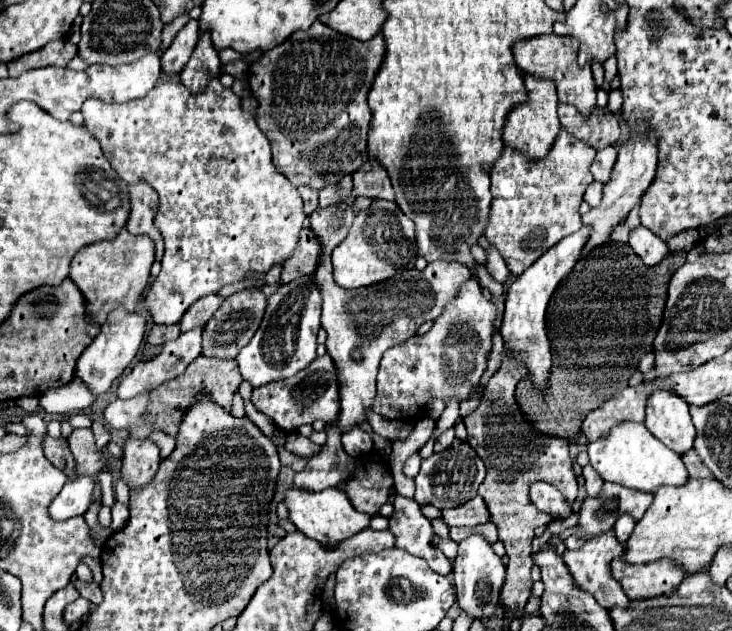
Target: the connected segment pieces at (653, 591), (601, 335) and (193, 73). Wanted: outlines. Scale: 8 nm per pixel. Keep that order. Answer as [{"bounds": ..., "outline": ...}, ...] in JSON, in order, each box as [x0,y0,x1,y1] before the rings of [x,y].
[{"bounds":[611,558,683,600],"outline":[[[623,558],[611,562],[613,578],[625,588],[631,600],[653,598],[671,592],[681,584],[683,572],[671,564],[671,560],[659,560],[657,564],[625,564]]]},{"bounds":[515,244,685,442],"outline":[[[607,244],[595,248],[557,286],[547,308],[547,332],[551,334],[549,340],[553,348],[549,392],[545,398],[537,394],[537,390],[533,390],[533,386],[529,384],[529,378],[523,378],[515,390],[517,404],[535,430],[547,436],[559,436],[567,438],[569,442],[577,442],[583,418],[591,410],[603,406],[603,402],[609,400],[613,394],[627,388],[627,382],[631,374],[637,370],[639,360],[643,358],[643,354],[651,352],[657,328],[661,326],[669,280],[681,264],[685,264],[685,252],[673,252],[659,266],[647,268],[641,264],[641,258],[631,252],[629,244],[627,246]]]},{"bounds":[179,34,221,94],"outline":[[[203,34],[199,38],[199,44],[197,44],[189,64],[185,66],[185,70],[181,72],[179,78],[193,94],[199,94],[205,90],[205,86],[211,78],[219,78],[219,76],[221,76],[219,54],[211,44],[209,34]]]}]

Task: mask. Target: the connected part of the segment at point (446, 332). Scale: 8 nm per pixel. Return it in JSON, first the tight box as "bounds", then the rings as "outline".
{"bounds":[373,278,497,422],"outline":[[[469,278],[427,334],[413,336],[409,342],[393,346],[383,354],[373,410],[389,420],[411,422],[415,414],[427,408],[431,398],[467,400],[479,386],[487,368],[487,358],[493,346],[491,338],[493,332],[497,332],[495,318],[495,304],[483,298],[479,282]]]}

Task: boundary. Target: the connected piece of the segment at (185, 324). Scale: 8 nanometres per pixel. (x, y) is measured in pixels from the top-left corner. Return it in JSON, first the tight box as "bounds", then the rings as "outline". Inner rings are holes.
{"bounds":[179,294,223,332],"outline":[[[219,294],[205,296],[205,298],[197,300],[197,302],[185,312],[185,316],[181,318],[181,322],[179,322],[181,332],[189,332],[189,330],[193,330],[193,328],[197,328],[197,326],[205,326],[205,324],[209,322],[209,318],[217,312],[217,308],[221,306],[221,302],[223,302],[223,298],[221,298]]]}

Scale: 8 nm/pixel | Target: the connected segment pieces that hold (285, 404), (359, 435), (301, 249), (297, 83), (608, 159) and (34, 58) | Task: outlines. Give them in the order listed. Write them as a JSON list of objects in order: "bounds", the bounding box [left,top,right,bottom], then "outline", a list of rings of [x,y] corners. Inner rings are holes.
[{"bounds":[251,354,339,432],"outline":[[[325,354],[321,358],[315,358],[305,370],[289,380],[279,380],[261,388],[253,388],[251,402],[255,410],[269,416],[285,432],[295,432],[301,424],[313,424],[315,420],[335,420],[335,416],[339,414],[339,382],[331,356]]]},{"bounds":[341,426,373,458],"outline":[[[353,426],[351,430],[343,432],[341,436],[341,444],[343,444],[343,450],[357,458],[357,456],[363,456],[365,452],[369,452],[373,448],[373,440],[371,440],[371,434],[361,430],[359,426]]]},{"bounds":[281,228,319,284],"outline":[[[303,228],[299,232],[297,250],[293,250],[291,258],[283,262],[281,282],[287,284],[289,280],[295,280],[299,276],[307,276],[307,274],[315,272],[317,260],[319,260],[319,242],[315,240],[315,236],[309,228]]]},{"bounds":[249,20,385,190],"outline":[[[319,20],[309,28],[309,30],[299,30],[295,32],[293,36],[289,36],[283,44],[275,46],[273,50],[267,50],[263,52],[263,56],[249,66],[249,88],[253,92],[253,96],[257,98],[259,106],[255,110],[255,120],[257,120],[257,126],[261,128],[261,132],[269,138],[271,142],[271,150],[273,150],[273,164],[275,168],[293,184],[293,186],[309,186],[313,190],[321,190],[329,184],[339,184],[339,180],[347,174],[355,174],[357,170],[361,170],[361,166],[369,160],[367,156],[367,130],[369,130],[369,120],[371,120],[371,112],[369,112],[369,106],[367,106],[367,86],[371,88],[373,86],[373,80],[377,76],[377,70],[381,66],[385,58],[385,40],[381,34],[377,34],[375,38],[371,38],[369,42],[361,42],[361,40],[355,40],[355,38],[349,38],[345,34],[339,34],[327,26],[321,26]]]},{"bounds":[591,146,617,184],"outline":[[[613,146],[605,148],[605,150],[599,150],[593,164],[591,164],[591,174],[593,174],[593,180],[605,184],[609,180],[609,174],[613,170],[613,164],[615,164],[615,158],[617,158],[617,150]]]},{"bounds":[9,40,77,78],"outline":[[[55,40],[49,42],[45,48],[31,52],[29,56],[21,56],[9,62],[9,76],[17,78],[27,70],[45,68],[45,66],[67,66],[67,62],[75,54],[77,54],[77,46],[73,46],[69,40]]]}]

